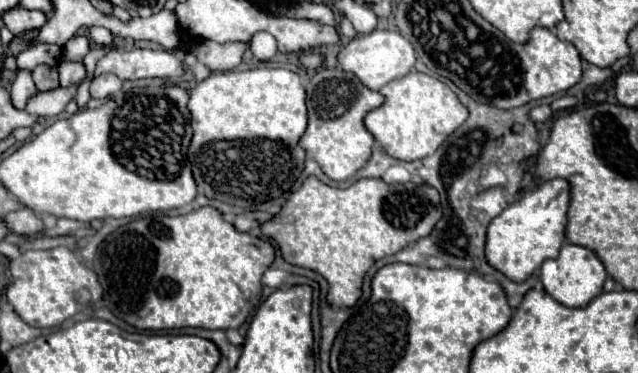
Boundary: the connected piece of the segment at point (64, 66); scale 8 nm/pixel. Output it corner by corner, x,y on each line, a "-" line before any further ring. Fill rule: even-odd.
60,61
58,63
58,73
60,73
60,87
78,85
86,77
84,65
82,63
74,63
74,61

